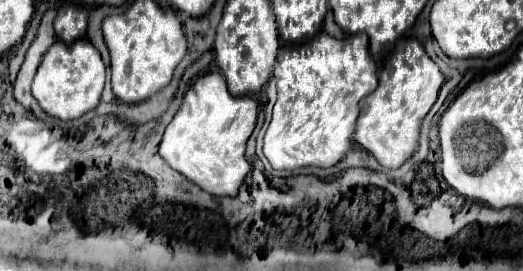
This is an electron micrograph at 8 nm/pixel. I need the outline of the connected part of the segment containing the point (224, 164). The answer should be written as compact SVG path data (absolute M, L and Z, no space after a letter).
M219 72L199 76L187 90L181 108L167 126L159 144L161 158L189 182L213 196L237 196L239 186L251 166L245 160L247 140L255 130L257 102L243 96L233 98L227 92L225 78Z

